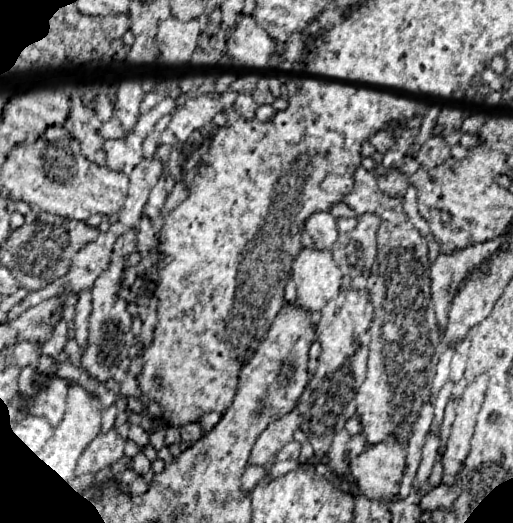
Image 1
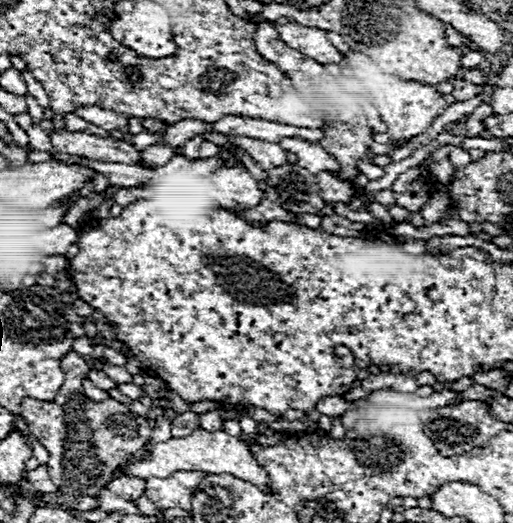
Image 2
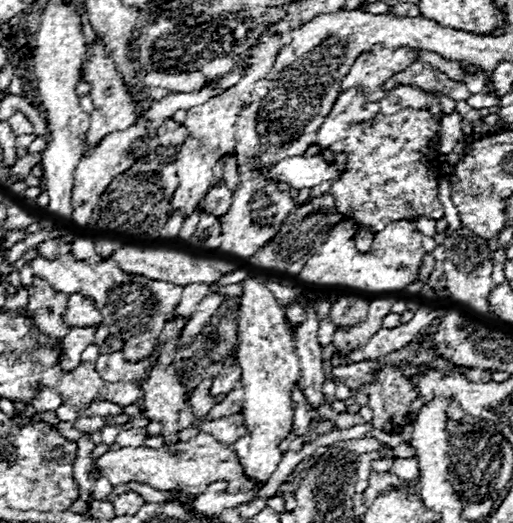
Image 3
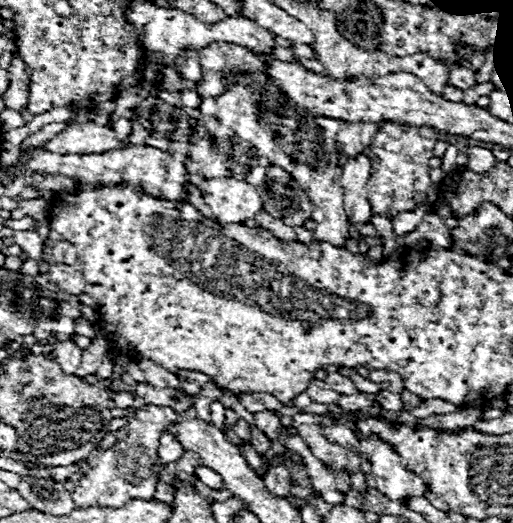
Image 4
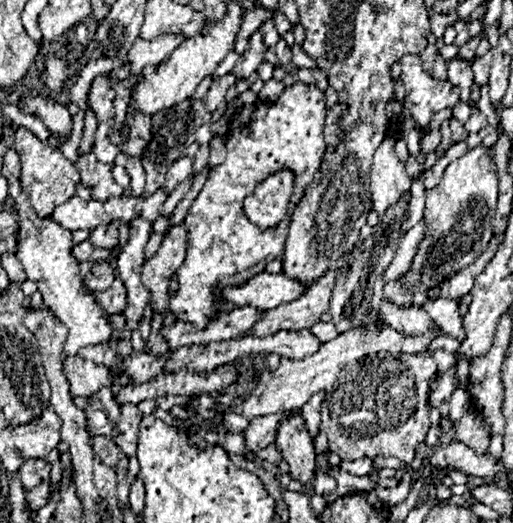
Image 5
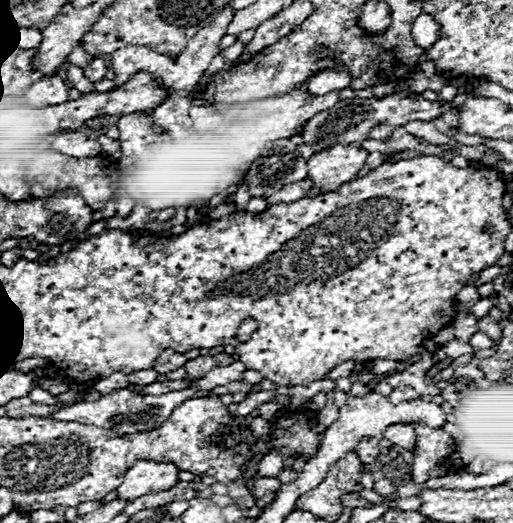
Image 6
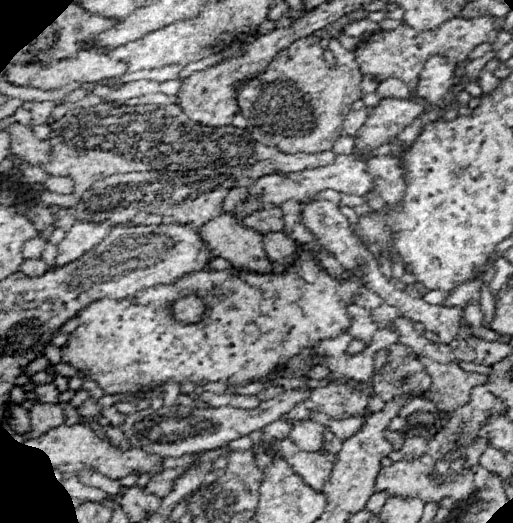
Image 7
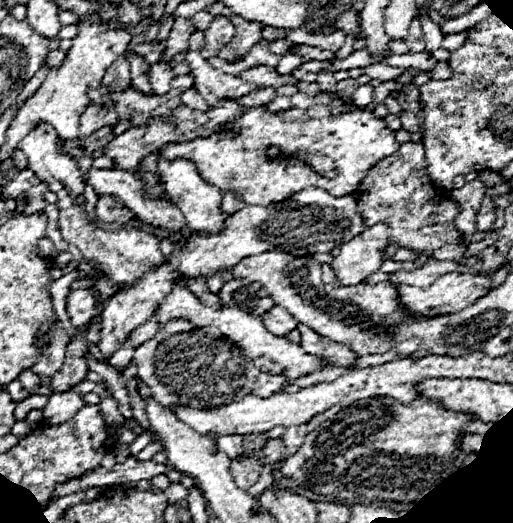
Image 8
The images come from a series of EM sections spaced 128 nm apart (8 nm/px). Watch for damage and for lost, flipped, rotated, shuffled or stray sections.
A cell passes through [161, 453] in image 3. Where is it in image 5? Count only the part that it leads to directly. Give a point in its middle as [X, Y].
[44, 249]

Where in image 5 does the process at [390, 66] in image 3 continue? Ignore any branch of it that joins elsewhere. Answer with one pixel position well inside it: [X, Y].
[459, 212]

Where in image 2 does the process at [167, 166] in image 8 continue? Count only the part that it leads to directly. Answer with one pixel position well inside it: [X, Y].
[232, 188]

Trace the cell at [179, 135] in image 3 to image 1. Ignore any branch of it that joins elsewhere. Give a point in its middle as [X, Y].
[463, 203]

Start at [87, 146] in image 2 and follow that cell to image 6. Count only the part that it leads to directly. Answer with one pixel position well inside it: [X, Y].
[347, 123]

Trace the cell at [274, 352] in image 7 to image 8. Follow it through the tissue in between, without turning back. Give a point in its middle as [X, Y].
[233, 160]

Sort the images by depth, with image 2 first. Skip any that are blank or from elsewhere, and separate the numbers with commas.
2, 6, 4, 1, 7, 5, 8, 3

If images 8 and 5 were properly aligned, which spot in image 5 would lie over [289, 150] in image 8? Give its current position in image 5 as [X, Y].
[263, 190]

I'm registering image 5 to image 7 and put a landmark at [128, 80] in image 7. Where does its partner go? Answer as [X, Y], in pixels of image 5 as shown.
[489, 286]

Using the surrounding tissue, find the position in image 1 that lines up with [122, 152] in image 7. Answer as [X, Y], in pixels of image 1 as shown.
[385, 386]

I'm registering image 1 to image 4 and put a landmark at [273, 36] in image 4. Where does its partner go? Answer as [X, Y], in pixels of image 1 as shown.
[461, 390]

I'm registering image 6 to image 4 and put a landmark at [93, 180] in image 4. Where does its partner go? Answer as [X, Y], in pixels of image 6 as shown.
[460, 157]

